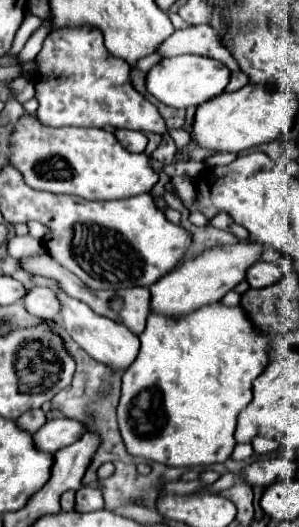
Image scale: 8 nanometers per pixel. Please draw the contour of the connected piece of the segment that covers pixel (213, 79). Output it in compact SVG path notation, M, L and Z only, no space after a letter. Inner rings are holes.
M176 55L176 57L164 57L162 63L150 69L146 87L164 105L186 109L186 107L198 107L200 103L206 103L208 99L214 99L220 93L224 93L228 81L230 81L230 69L224 63L202 55Z

